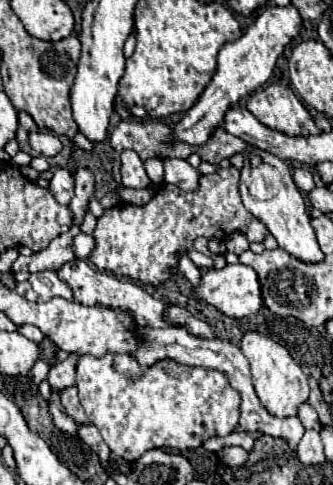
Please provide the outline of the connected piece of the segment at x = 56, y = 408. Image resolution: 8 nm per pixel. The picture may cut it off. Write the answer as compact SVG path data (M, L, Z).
M51 393L51 395L53 395L53 401L49 403L49 411L51 411L51 415L53 415L55 425L57 425L61 431L69 433L69 435L77 435L77 423L65 413L63 405L59 403L59 395L57 395L57 393Z

